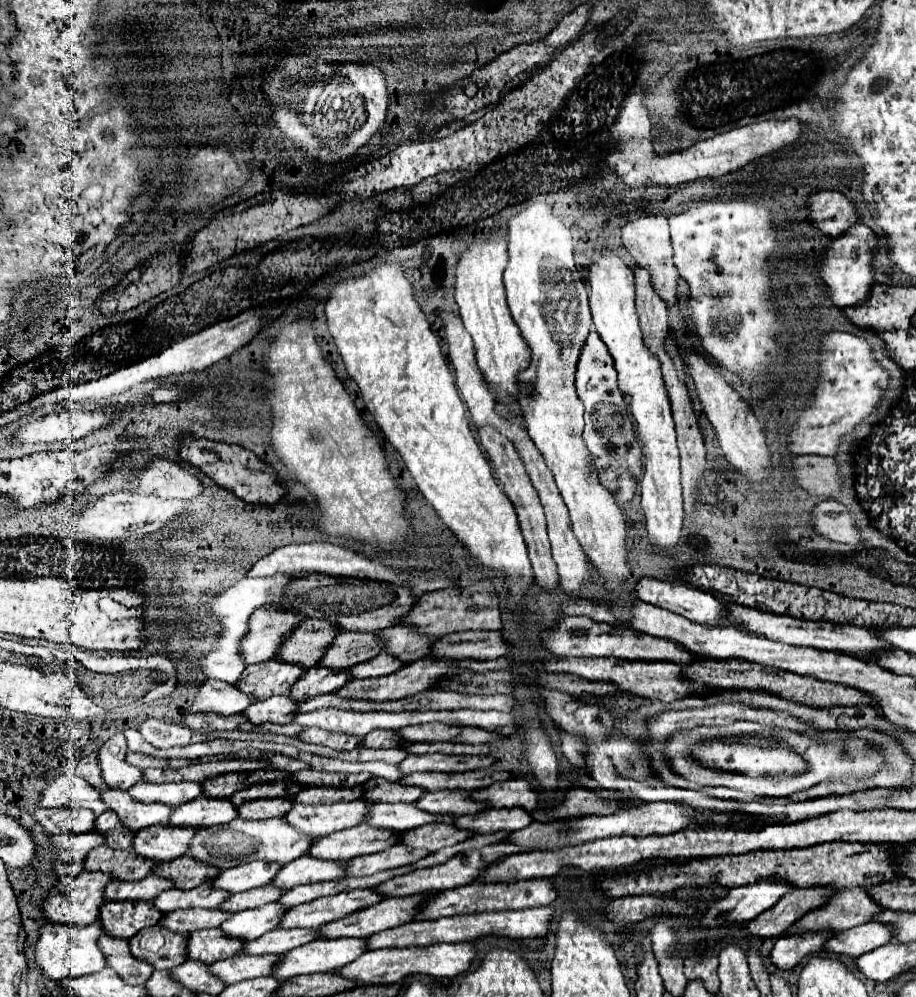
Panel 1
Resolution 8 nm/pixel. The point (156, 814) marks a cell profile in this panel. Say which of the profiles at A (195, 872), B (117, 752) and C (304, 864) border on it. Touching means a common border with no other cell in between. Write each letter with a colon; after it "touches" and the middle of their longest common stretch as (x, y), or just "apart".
A: apart
B: touches (118, 789)
C: apart

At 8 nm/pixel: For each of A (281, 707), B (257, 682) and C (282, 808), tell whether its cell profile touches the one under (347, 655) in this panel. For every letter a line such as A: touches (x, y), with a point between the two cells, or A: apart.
A: apart
B: apart
C: apart

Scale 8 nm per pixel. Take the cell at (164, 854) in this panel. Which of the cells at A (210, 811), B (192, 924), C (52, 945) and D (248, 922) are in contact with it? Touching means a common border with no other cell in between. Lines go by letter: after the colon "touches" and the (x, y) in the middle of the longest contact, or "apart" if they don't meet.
A: touches (181, 825)
B: apart
C: apart
D: apart

